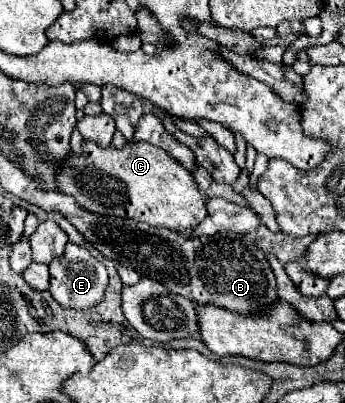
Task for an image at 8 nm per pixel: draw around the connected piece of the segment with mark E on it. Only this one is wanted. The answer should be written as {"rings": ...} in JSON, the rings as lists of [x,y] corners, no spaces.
{"rings":[[[68,242],[66,252],[50,262],[50,294],[62,308],[72,310],[88,310],[98,306],[104,300],[104,292],[108,286],[108,272],[102,262],[98,262],[86,248]]]}

